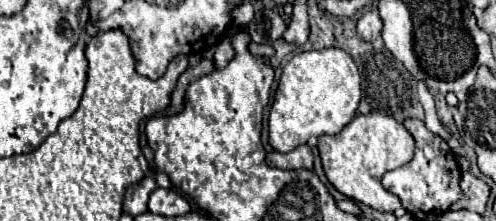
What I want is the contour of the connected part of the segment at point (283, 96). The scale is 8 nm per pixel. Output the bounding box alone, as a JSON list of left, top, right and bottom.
[269,48,361,152]

